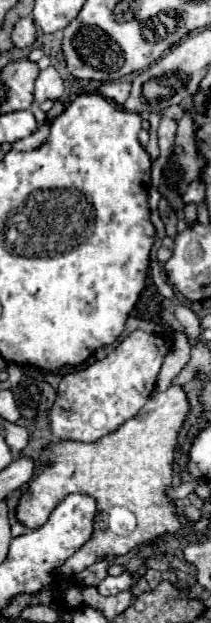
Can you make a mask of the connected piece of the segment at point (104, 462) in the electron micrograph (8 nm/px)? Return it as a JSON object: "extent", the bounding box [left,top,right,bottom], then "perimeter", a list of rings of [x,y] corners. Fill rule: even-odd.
{"extent":[17,385,189,577],"perimeter":[[[171,385],[165,393],[153,393],[149,397],[149,401],[143,405],[143,409],[133,419],[129,419],[125,425],[121,425],[121,429],[117,429],[115,433],[109,433],[95,443],[67,441],[67,443],[53,443],[47,449],[45,457],[51,461],[51,465],[49,465],[49,469],[41,469],[41,473],[31,481],[29,491],[21,497],[21,503],[17,509],[17,519],[27,527],[41,527],[49,519],[51,511],[71,493],[93,495],[97,499],[97,509],[99,509],[97,533],[93,533],[93,537],[85,545],[85,549],[79,549],[57,573],[65,573],[65,577],[77,575],[85,567],[89,567],[105,557],[127,555],[129,551],[145,545],[145,543],[151,543],[165,535],[175,535],[181,529],[181,521],[175,511],[175,501],[169,499],[167,491],[171,489],[171,483],[173,483],[173,457],[175,457],[175,449],[177,449],[177,433],[181,431],[187,415],[189,415],[189,399],[187,399],[185,391],[177,385]],[[117,505],[133,511],[133,515],[137,517],[137,527],[131,535],[125,535],[125,537],[115,535],[107,525],[107,511]]]}

